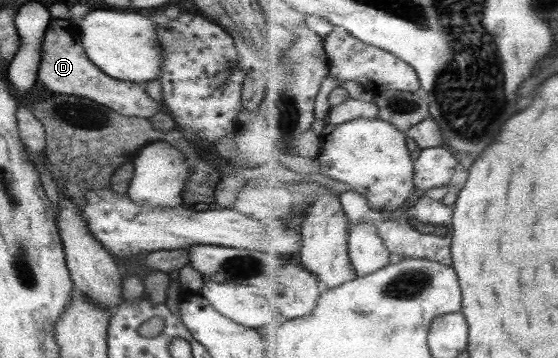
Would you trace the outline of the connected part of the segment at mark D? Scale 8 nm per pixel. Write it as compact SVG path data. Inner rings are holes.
M52 18L43 38L40 64L37 71L39 83L53 93L90 99L119 115L148 119L164 110L162 103L155 102L147 96L143 84L113 80L95 66L84 52L77 25L70 20Z

